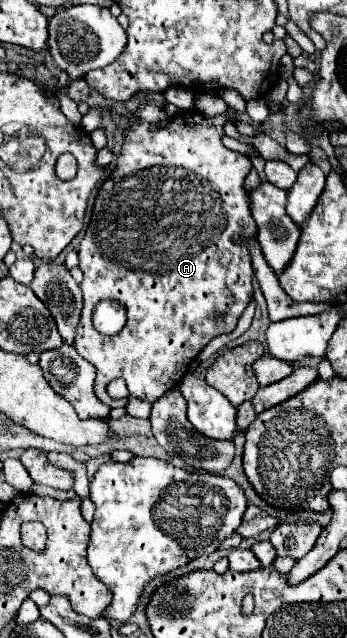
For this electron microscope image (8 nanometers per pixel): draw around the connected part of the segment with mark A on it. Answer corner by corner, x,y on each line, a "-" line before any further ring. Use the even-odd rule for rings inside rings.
141,104
139,112
137,112
137,122
129,122
131,128
125,136
125,144
123,144
123,150
117,158
117,166
115,166
115,172
103,182
101,190
99,190
99,196
95,200
95,208
93,208
93,218
87,226
87,232
77,248
77,254
79,254
79,268
83,270
83,282
81,282
81,290
83,290
83,312
81,312
81,322
79,322
79,328
77,328
77,336
75,336
75,348
77,352
87,360
91,362
95,368
97,368
97,380
95,380
95,394
97,398
107,404
109,408
117,408
117,406
125,406
129,400
113,400
109,394
107,394
107,384
115,378
123,378
127,382
127,388
129,388
129,394
139,398
139,400
147,400
147,402
155,402
159,400
165,392
173,390
179,386
179,380
183,380
183,376
187,374
187,368
189,368
189,362
193,362
197,358
197,354
219,334
231,334
243,314
243,310
247,308
247,304
253,300
253,278
255,278
255,272
253,272
253,264
251,264
251,254
249,254
249,240
255,236
257,232
257,226
255,226
255,220
251,216
251,202
249,202
249,196
243,188
243,180
247,176
247,172
251,170
251,160
239,152
233,152
229,148
225,148
221,144
221,134
223,134
223,124
225,120
233,120
233,114
227,112
227,114
221,114
221,116
205,116
201,112
179,112
177,118
173,122
169,122
169,126
159,126
159,122
163,122
167,116
161,108
157,108
155,104
-
105,222
123,222
123,228
117,230
117,236
115,236
115,228
113,228
113,236
101,236
101,224
-
101,300
117,300
121,302
125,308
127,308
127,324
125,328
115,334
115,336
105,336
101,332
97,332
93,328
93,308
101,302
-
215,308
233,308
233,312
215,312

